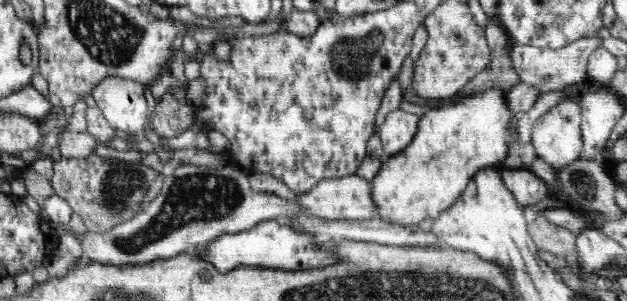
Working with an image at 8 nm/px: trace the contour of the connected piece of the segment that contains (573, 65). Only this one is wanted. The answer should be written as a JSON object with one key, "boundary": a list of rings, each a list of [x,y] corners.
{"boundary":[[[600,28],[600,30],[603,32],[574,40],[572,44],[568,44],[564,48],[558,48],[558,50],[538,48],[536,46],[518,44],[515,41],[511,41],[507,54],[512,59],[512,69],[520,75],[522,83],[537,88],[542,95],[549,92],[556,92],[556,90],[563,90],[570,84],[580,83],[587,78],[586,69],[588,57],[594,50],[602,46],[602,38],[607,33],[607,30],[604,28]]]}

